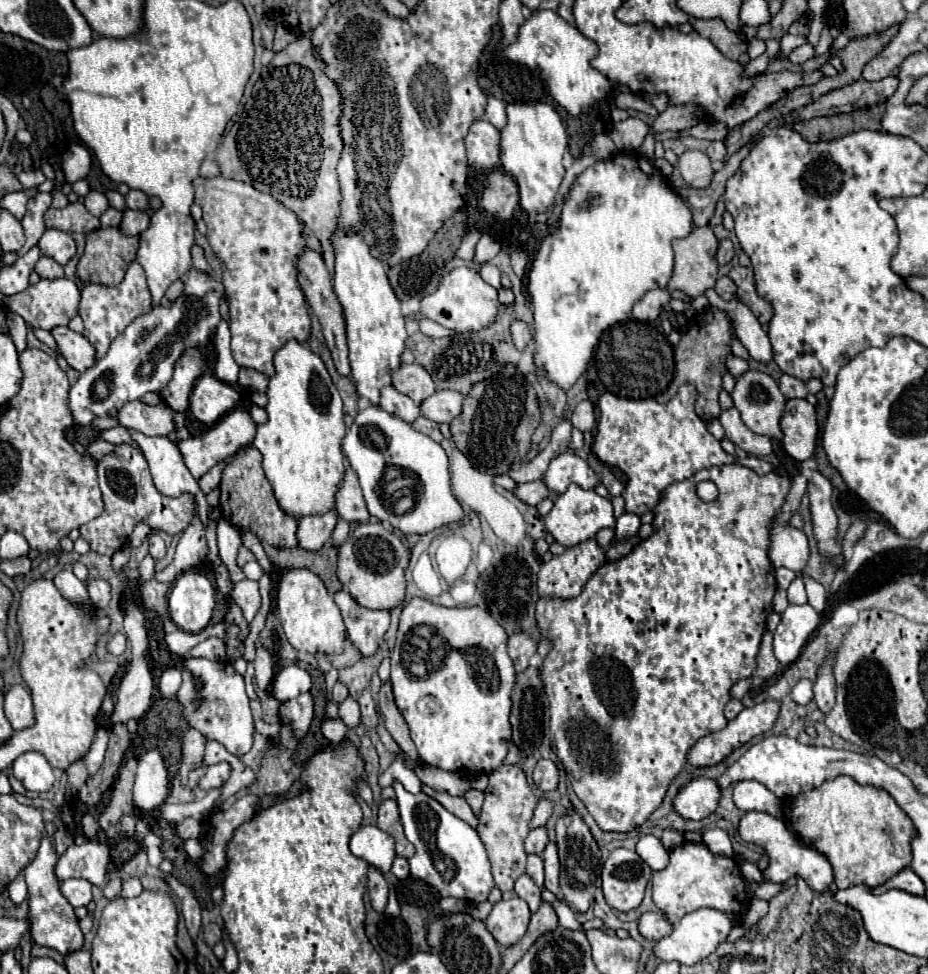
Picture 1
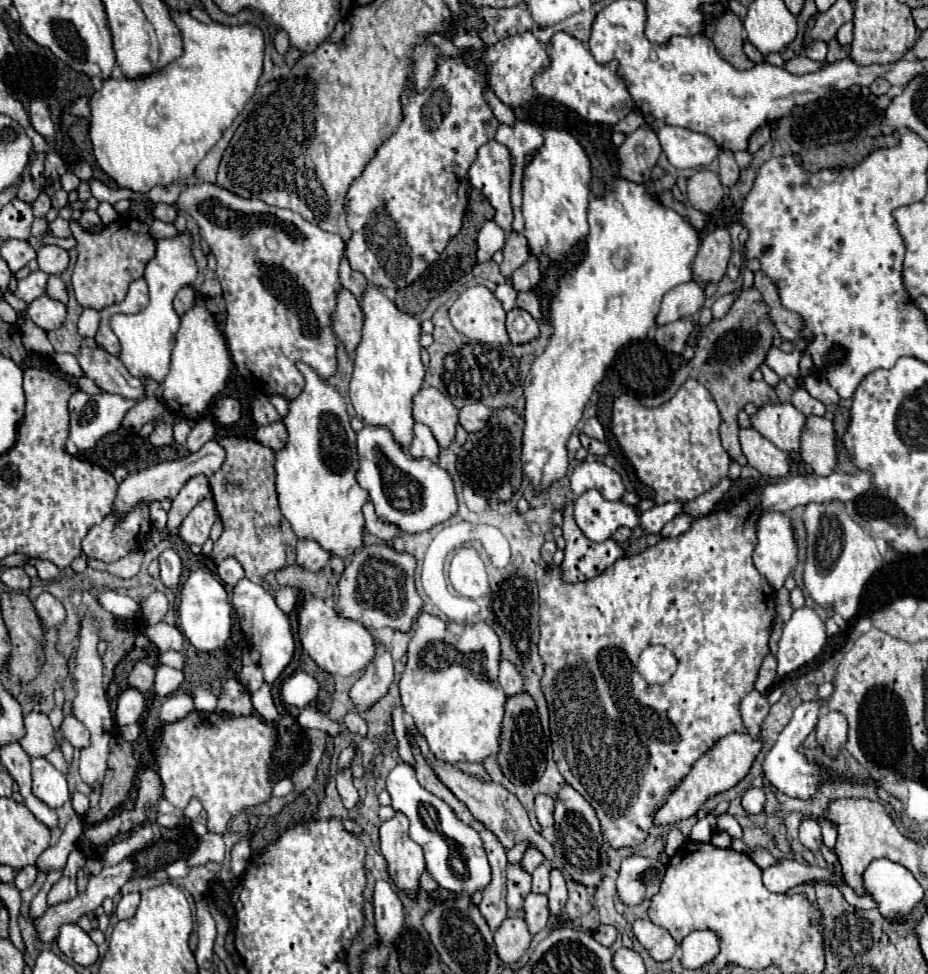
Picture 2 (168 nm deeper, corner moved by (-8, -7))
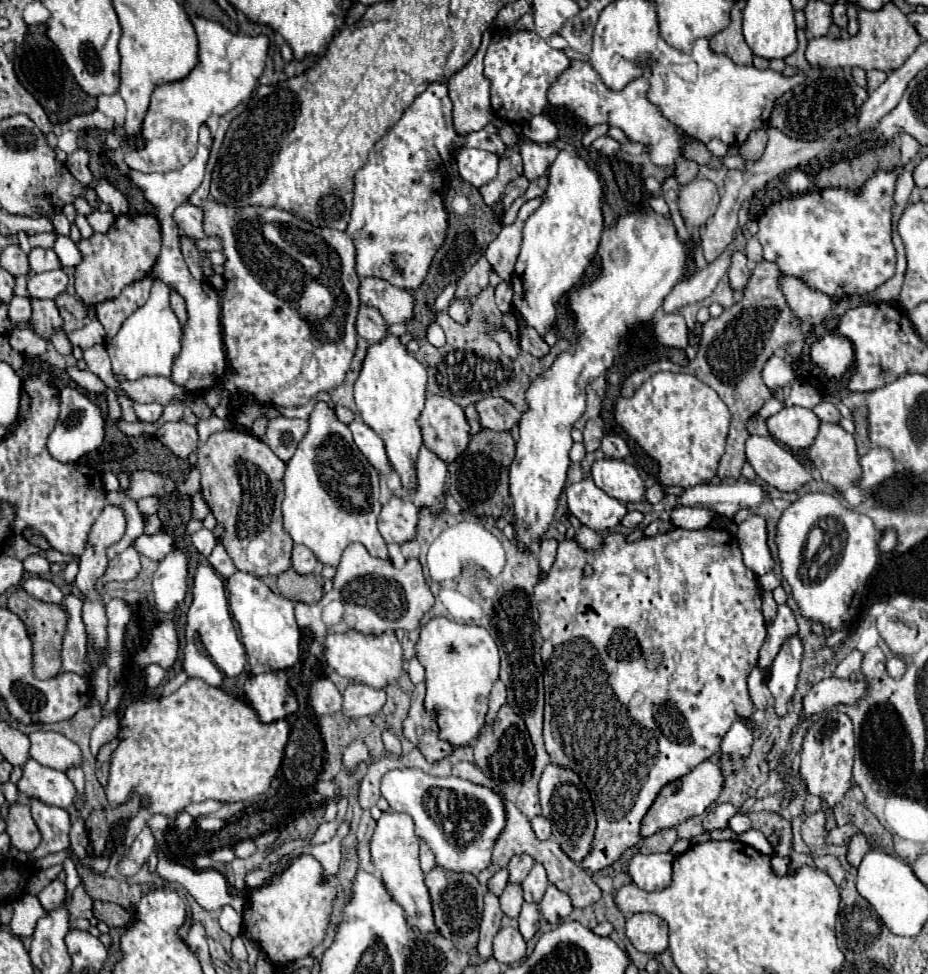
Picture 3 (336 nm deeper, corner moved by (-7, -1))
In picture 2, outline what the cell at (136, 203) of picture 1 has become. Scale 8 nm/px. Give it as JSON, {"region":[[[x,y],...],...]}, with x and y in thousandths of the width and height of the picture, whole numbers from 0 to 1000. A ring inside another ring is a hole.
{"region":[[[168,209],[166,211],[166,224],[175,226],[175,228],[185,230],[190,226],[190,222],[192,222],[192,218],[188,211],[181,211],[181,209]]]}

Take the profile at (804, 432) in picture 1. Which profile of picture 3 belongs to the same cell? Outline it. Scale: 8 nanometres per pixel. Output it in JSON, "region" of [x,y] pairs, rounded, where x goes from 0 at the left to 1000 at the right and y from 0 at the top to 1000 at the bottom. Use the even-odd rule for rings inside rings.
{"region":[[[885,433],[878,456],[872,460],[872,470],[885,485],[887,495],[904,503],[915,501],[928,489],[921,452],[904,435]]]}

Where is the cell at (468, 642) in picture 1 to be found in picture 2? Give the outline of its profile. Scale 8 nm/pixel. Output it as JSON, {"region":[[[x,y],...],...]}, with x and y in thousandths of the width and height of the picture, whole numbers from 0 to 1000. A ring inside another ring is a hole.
{"region":[[[459,628],[450,632],[431,715],[470,778],[491,784],[534,776],[545,721],[537,702],[537,682],[539,659],[526,641],[489,641]]]}

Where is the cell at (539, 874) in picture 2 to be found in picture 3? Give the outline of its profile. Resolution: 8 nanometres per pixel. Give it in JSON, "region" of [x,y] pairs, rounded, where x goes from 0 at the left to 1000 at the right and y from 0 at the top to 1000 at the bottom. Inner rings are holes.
{"region":[[[577,885],[577,889],[572,891],[570,899],[564,903],[564,914],[566,914],[566,924],[568,926],[581,926],[587,918],[592,910],[592,903],[589,903],[589,897],[587,897],[587,891]]]}

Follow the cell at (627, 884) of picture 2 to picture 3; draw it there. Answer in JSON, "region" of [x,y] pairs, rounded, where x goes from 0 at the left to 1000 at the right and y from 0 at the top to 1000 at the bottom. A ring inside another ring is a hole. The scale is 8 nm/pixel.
{"region":[[[723,875],[684,877],[678,885],[678,899],[691,914],[714,914],[723,906]]]}

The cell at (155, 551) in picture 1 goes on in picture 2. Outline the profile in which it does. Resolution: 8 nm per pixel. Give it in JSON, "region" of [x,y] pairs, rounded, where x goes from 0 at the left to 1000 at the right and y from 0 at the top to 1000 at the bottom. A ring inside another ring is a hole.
{"region":[[[179,563],[172,571],[170,571],[170,577],[172,577],[172,595],[179,604],[192,604],[194,600],[194,589],[196,589],[196,575],[194,571],[190,569],[190,565],[185,563]]]}

